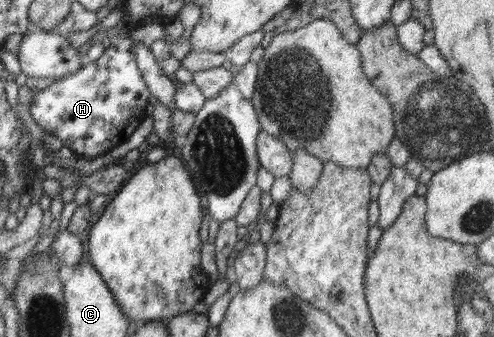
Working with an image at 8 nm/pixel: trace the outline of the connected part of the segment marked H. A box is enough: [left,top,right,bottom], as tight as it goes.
[30,34,151,161]

